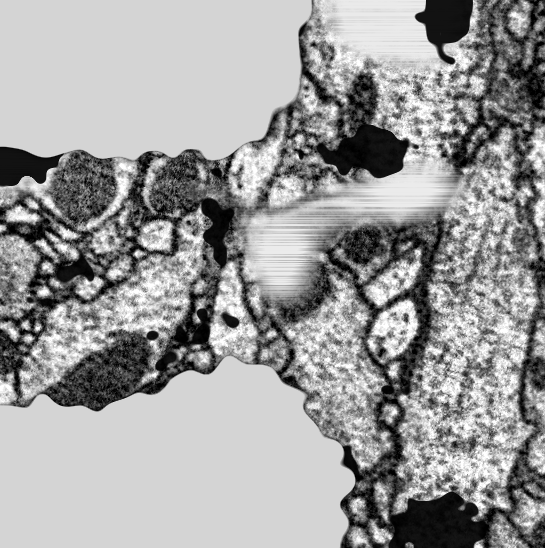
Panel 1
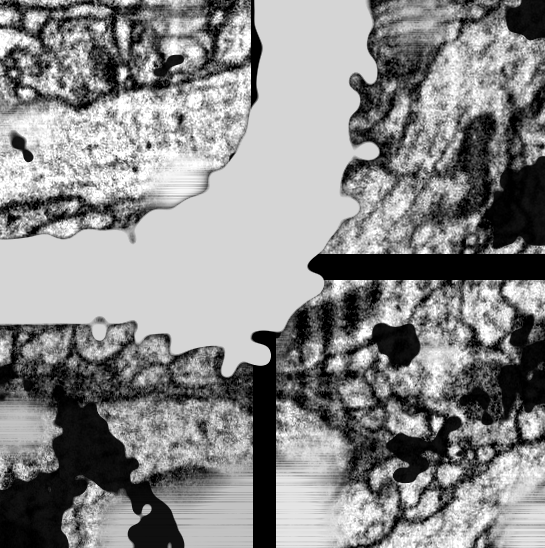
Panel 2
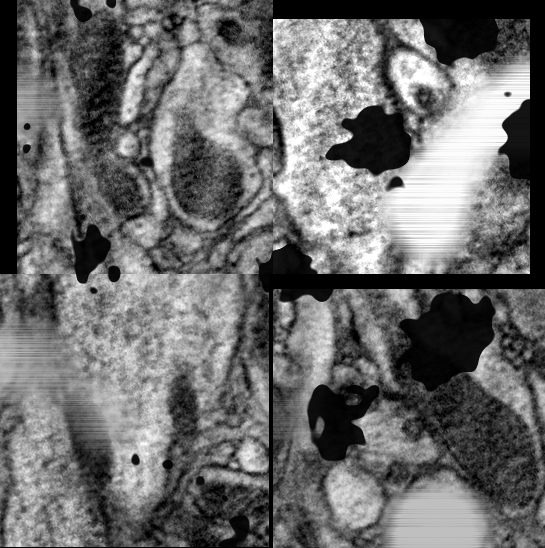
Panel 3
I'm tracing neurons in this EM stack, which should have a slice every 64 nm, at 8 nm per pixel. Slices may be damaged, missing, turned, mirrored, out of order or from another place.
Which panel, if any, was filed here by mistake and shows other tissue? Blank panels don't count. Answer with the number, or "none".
2

